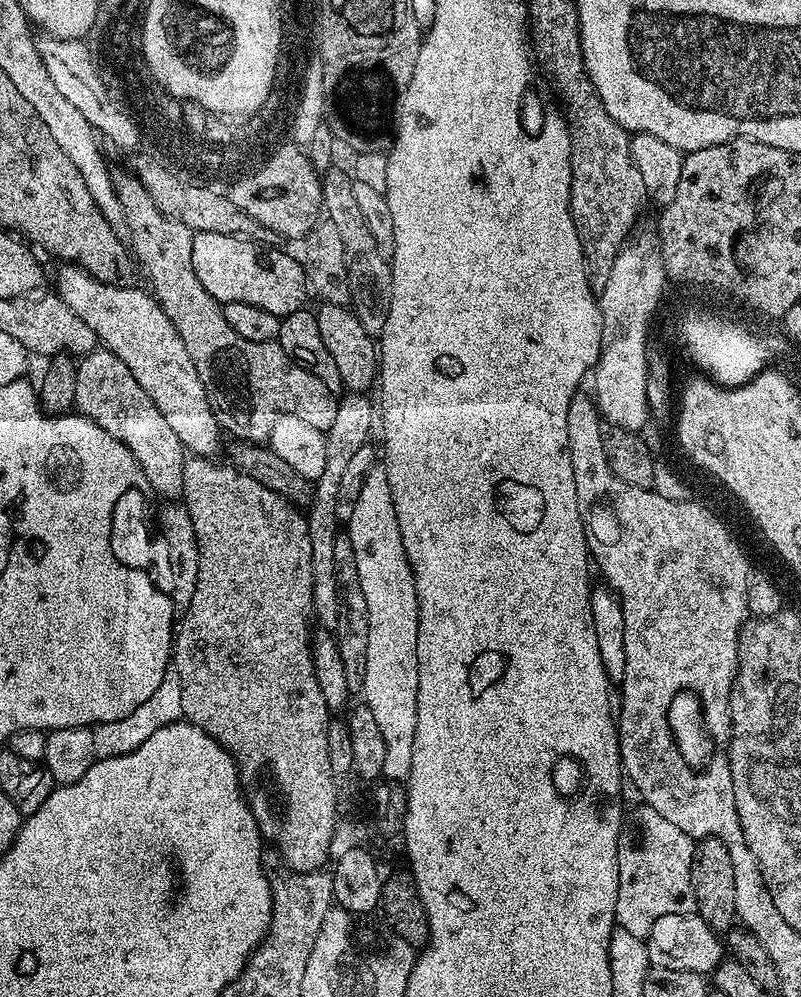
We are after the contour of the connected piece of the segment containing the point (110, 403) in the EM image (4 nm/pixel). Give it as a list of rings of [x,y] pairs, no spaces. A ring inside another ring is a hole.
[[[107,350],[89,352],[79,357],[76,365],[76,385],[74,386],[74,408],[79,415],[90,422],[102,426],[110,438],[118,438],[138,462],[146,478],[149,489],[164,498],[176,498],[183,493],[182,470],[186,459],[184,443],[170,430],[162,410],[154,406],[150,394],[138,386],[134,374],[126,370],[126,362]]]

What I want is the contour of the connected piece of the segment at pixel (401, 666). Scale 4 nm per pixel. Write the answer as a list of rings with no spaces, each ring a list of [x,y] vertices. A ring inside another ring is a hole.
[[[383,466],[372,468],[370,474],[366,474],[354,514],[350,514],[346,521],[346,535],[354,546],[354,562],[358,562],[358,578],[362,582],[362,594],[366,594],[366,610],[370,614],[362,700],[374,713],[382,738],[386,738],[383,779],[404,782],[410,774],[410,762],[414,762],[420,611],[414,574],[406,558],[398,518],[394,514],[390,482]]]

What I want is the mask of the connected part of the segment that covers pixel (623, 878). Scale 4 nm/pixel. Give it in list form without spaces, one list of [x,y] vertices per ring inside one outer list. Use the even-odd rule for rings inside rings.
[[[647,806],[641,807],[640,841],[637,844],[621,843],[618,854],[618,898],[616,899],[616,924],[630,930],[630,934],[647,938],[654,922],[666,914],[688,914],[696,907],[694,890],[690,886],[690,862],[692,861],[691,836],[688,836],[678,826],[672,825],[658,810]]]

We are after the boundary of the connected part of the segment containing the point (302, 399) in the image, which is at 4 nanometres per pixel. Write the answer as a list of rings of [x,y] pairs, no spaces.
[[[113,167],[112,181],[114,182],[114,194],[118,194],[118,202],[122,202],[122,210],[126,218],[126,232],[127,235],[132,235],[130,239],[131,251],[135,254],[144,266],[145,272],[148,274],[149,280],[152,282],[150,291],[156,297],[157,302],[162,306],[162,310],[166,314],[166,318],[170,318],[170,322],[178,330],[178,338],[182,338],[182,343],[186,346],[186,351],[190,354],[190,358],[194,362],[194,370],[198,370],[198,378],[202,378],[202,386],[206,390],[206,398],[210,402],[213,412],[216,413],[221,429],[225,433],[229,432],[229,437],[237,440],[248,440],[251,444],[263,444],[270,438],[270,432],[274,430],[274,422],[278,422],[278,418],[284,414],[294,414],[294,418],[302,418],[302,422],[307,422],[310,426],[314,426],[319,432],[325,434],[330,430],[330,426],[334,423],[334,414],[338,414],[338,396],[337,393],[331,392],[326,386],[326,382],[322,382],[322,378],[318,378],[311,372],[310,369],[305,368],[304,365],[296,363],[291,360],[289,356],[284,353],[282,346],[278,342],[250,342],[250,338],[242,338],[242,334],[234,334],[234,330],[226,322],[224,317],[224,309],[219,300],[216,300],[206,290],[206,286],[202,286],[202,282],[198,282],[198,274],[194,274],[194,266],[192,265],[192,237],[194,232],[183,224],[180,220],[172,216],[167,216],[155,205],[153,198],[147,193],[146,189],[139,178],[131,171],[123,172],[122,169]]]

